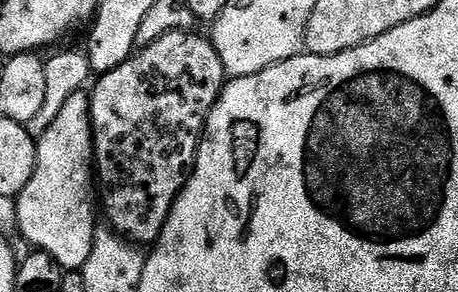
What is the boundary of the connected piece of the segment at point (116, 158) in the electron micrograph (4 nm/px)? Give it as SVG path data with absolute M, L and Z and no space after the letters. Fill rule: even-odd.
M190 30L170 31L167 35L162 35L153 46L147 45L142 49L136 50L131 58L117 65L109 73L98 76L94 81L95 88L90 88L91 96L91 142L95 147L95 173L97 176L97 195L101 200L101 211L107 214L110 230L128 243L136 245L154 245L161 232L165 221L169 217L171 207L175 203L175 198L183 191L187 184L188 177L191 176L191 170L195 168L195 154L199 148L199 140L203 137L203 124L207 121L207 115L213 105L219 100L221 94L220 84L215 84L215 71L220 70L219 58L215 48L211 46L206 38L199 35L190 35Z

